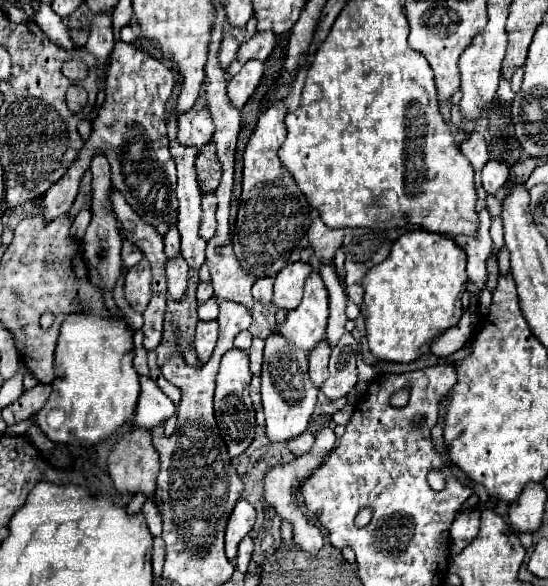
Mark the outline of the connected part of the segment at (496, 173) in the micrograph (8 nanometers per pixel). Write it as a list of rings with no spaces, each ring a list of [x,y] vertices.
[[[487,160],[487,164],[483,166],[483,188],[489,194],[495,194],[507,180],[509,176],[509,166],[497,160]]]

